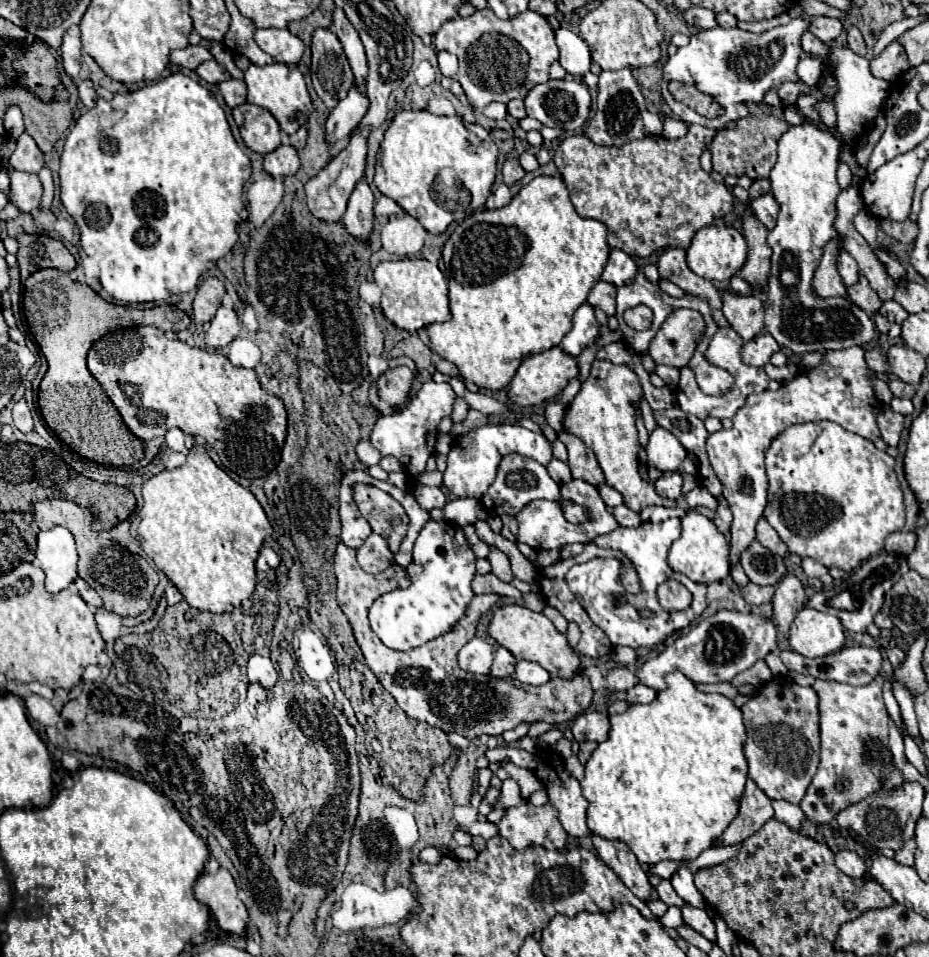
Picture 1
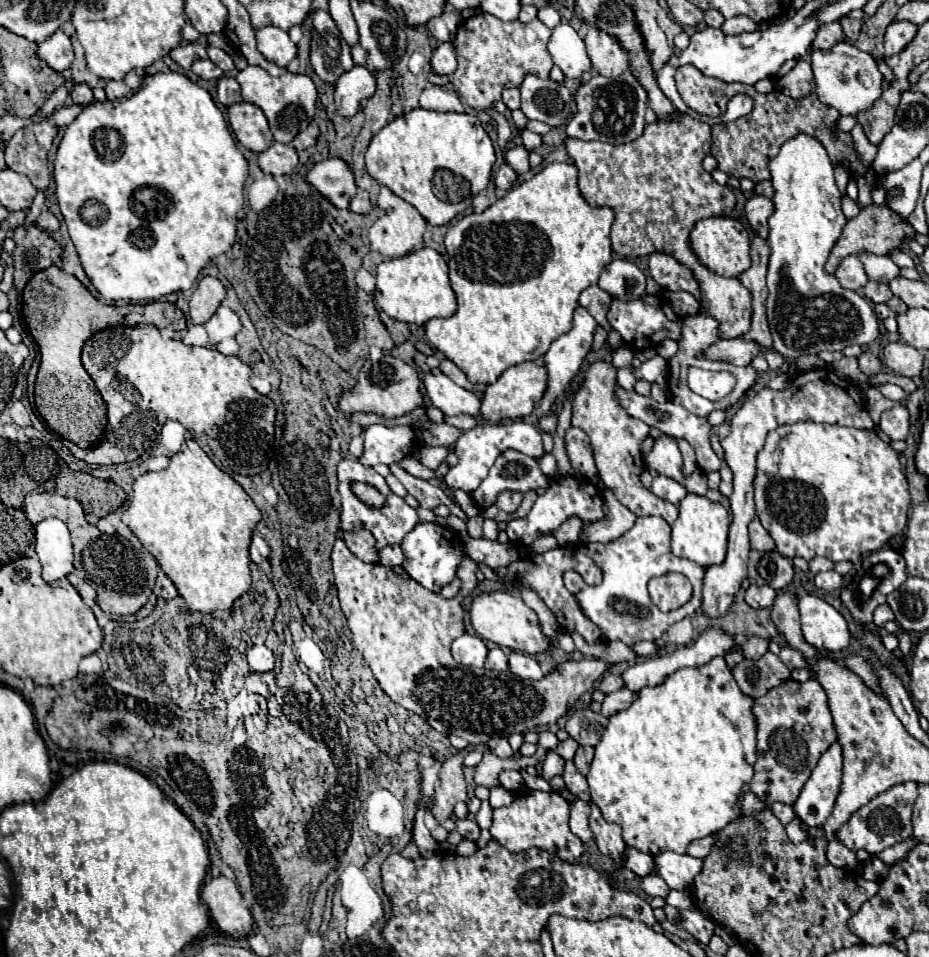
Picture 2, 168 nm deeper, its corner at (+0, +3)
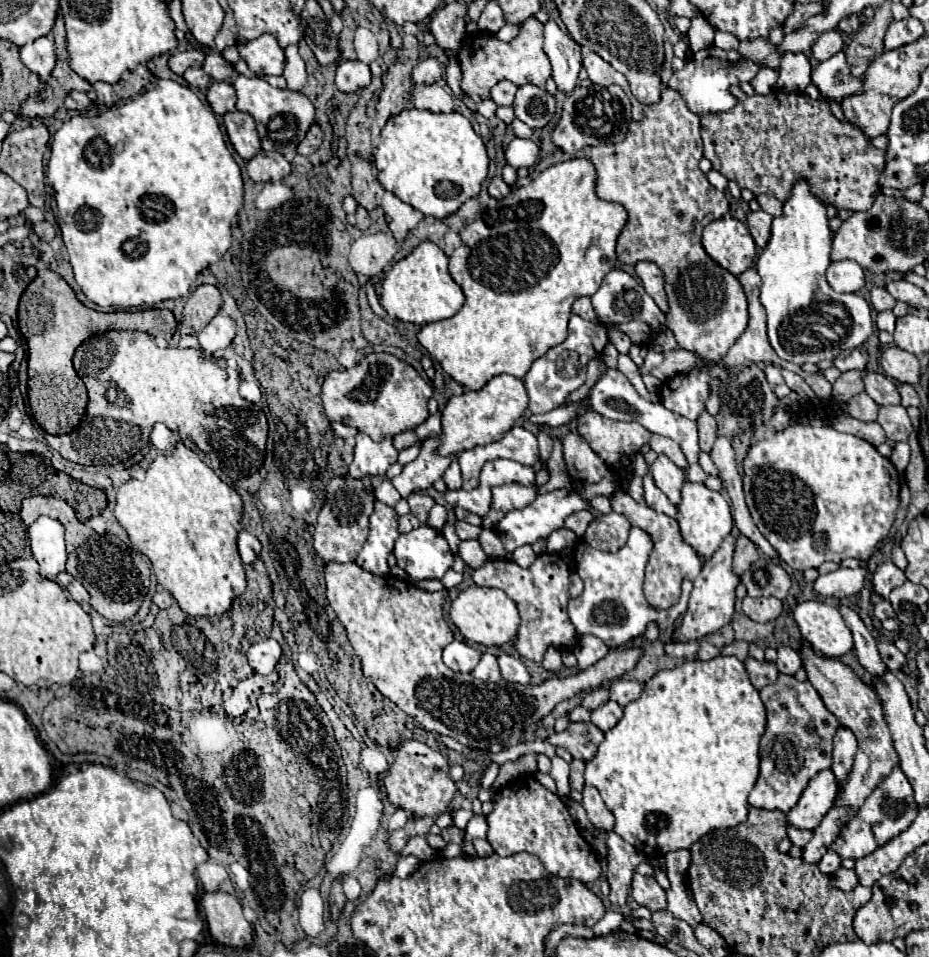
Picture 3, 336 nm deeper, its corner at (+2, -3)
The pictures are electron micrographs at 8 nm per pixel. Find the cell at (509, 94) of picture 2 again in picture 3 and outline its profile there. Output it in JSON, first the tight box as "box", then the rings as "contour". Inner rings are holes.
{"box":[490,81,518,105],"contour":[[[500,81],[500,83],[496,83],[494,87],[492,87],[492,91],[490,91],[490,97],[492,97],[492,101],[496,103],[496,105],[512,105],[514,103],[514,93],[516,93],[516,89],[518,89],[518,85],[514,85],[512,81]]]}

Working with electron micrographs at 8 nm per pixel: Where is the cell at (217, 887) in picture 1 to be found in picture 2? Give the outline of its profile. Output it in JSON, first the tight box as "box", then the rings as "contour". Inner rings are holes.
{"box":[200,875,252,937],"contour":[[[224,875],[208,877],[200,897],[224,933],[232,937],[246,937],[252,931],[252,915],[242,901],[238,885],[232,879]]]}

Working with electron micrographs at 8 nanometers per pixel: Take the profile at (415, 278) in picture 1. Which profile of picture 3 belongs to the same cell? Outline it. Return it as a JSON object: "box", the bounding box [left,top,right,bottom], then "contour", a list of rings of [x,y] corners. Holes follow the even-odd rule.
{"box":[380,241,464,325],"contour":[[[422,241],[410,255],[396,261],[382,281],[380,305],[390,317],[396,317],[404,323],[424,325],[456,315],[464,305],[462,287],[452,279],[448,271],[446,253],[432,241]]]}

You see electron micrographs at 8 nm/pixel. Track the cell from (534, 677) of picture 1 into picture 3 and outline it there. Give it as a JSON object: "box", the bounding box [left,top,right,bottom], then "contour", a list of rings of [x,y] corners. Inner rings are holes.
{"box":[498,653,530,685],"contour":[[[500,653],[498,655],[498,665],[500,665],[500,671],[502,671],[502,677],[510,683],[520,683],[520,685],[526,685],[530,681],[530,675],[522,663],[520,657],[514,657],[514,655],[508,655],[508,653]]]}

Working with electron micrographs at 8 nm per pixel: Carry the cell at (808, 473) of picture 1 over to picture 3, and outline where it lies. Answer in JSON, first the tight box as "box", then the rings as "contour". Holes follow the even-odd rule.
{"box":[744,425,900,571],"contour":[[[792,425],[786,427],[784,431],[774,433],[768,439],[760,439],[754,441],[744,457],[744,495],[746,495],[746,505],[748,511],[756,523],[756,527],[760,529],[760,533],[772,543],[772,547],[780,553],[780,559],[790,565],[792,569],[804,571],[808,567],[820,567],[824,561],[836,561],[840,563],[842,559],[854,557],[858,561],[868,561],[874,551],[878,549],[878,543],[890,533],[894,521],[896,521],[896,511],[898,511],[898,495],[900,495],[900,475],[896,471],[896,467],[892,465],[890,459],[882,457],[874,445],[870,445],[868,441],[856,437],[856,435],[848,435],[848,433],[840,433],[834,427],[826,425],[826,427],[814,427],[814,425]]]}

